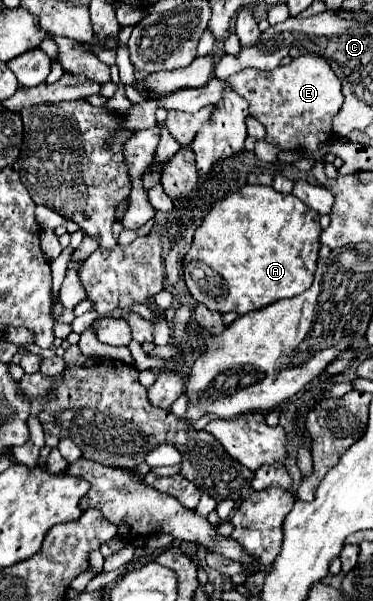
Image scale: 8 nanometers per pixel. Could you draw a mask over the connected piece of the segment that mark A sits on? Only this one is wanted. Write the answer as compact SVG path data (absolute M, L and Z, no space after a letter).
M245 185L217 201L195 231L191 249L183 259L185 285L197 303L205 303L213 311L237 311L239 315L261 309L277 299L295 297L313 283L317 253L321 247L319 233L319 213L305 207L295 195L285 195L265 185Z

